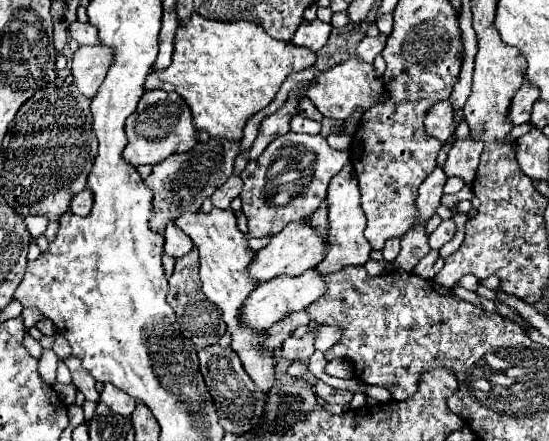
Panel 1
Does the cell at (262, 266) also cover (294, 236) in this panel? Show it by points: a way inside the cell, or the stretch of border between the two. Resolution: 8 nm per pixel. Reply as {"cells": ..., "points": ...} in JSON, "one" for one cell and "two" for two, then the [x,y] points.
{"cells":"one","points":[[274,260]]}

